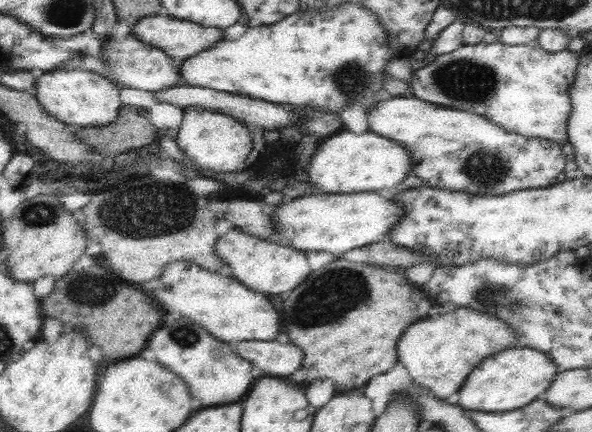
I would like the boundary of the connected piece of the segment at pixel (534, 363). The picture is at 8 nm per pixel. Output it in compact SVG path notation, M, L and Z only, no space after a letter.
M523 346L507 348L505 352L497 352L485 358L483 362L479 362L477 368L469 372L469 376L459 388L457 406L461 406L463 410L473 410L473 412L517 410L529 402L539 400L555 376L557 376L557 370L547 354L537 352L533 348L523 348Z

